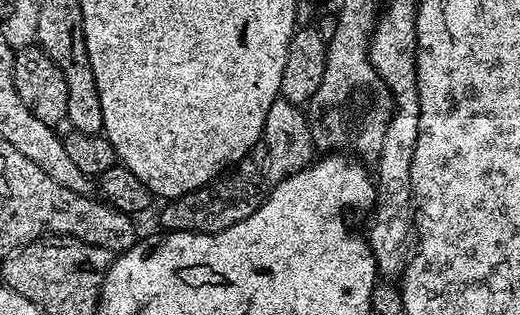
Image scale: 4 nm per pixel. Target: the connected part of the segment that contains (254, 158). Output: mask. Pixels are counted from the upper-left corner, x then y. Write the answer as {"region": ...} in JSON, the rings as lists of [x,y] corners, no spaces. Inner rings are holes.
{"region":[[[257,146],[249,155],[220,173],[196,192],[169,200],[160,212],[160,224],[165,233],[174,232],[221,232],[254,214],[264,202],[266,195],[266,177],[264,175],[264,150]]]}

